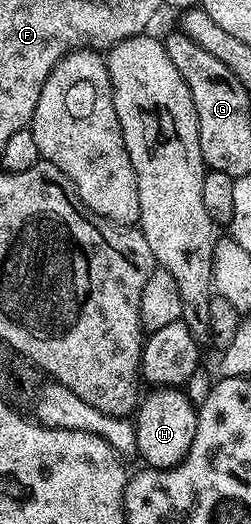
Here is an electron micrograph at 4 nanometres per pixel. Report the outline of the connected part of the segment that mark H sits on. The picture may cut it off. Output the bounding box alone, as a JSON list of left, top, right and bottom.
[135,388,197,469]

